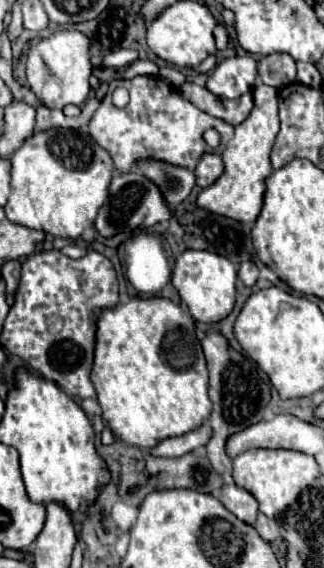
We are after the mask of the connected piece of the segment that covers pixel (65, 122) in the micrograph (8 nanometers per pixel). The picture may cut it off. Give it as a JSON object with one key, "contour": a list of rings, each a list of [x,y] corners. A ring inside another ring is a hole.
{"contour":[[[93,97],[93,99],[87,101],[87,105],[83,107],[83,113],[81,113],[79,117],[65,117],[63,111],[55,111],[55,109],[47,109],[47,107],[39,105],[39,107],[37,107],[37,123],[35,123],[33,133],[47,131],[47,129],[53,129],[53,127],[77,129],[77,127],[81,127],[81,125],[87,125],[97,107],[99,107],[99,101]]]}

